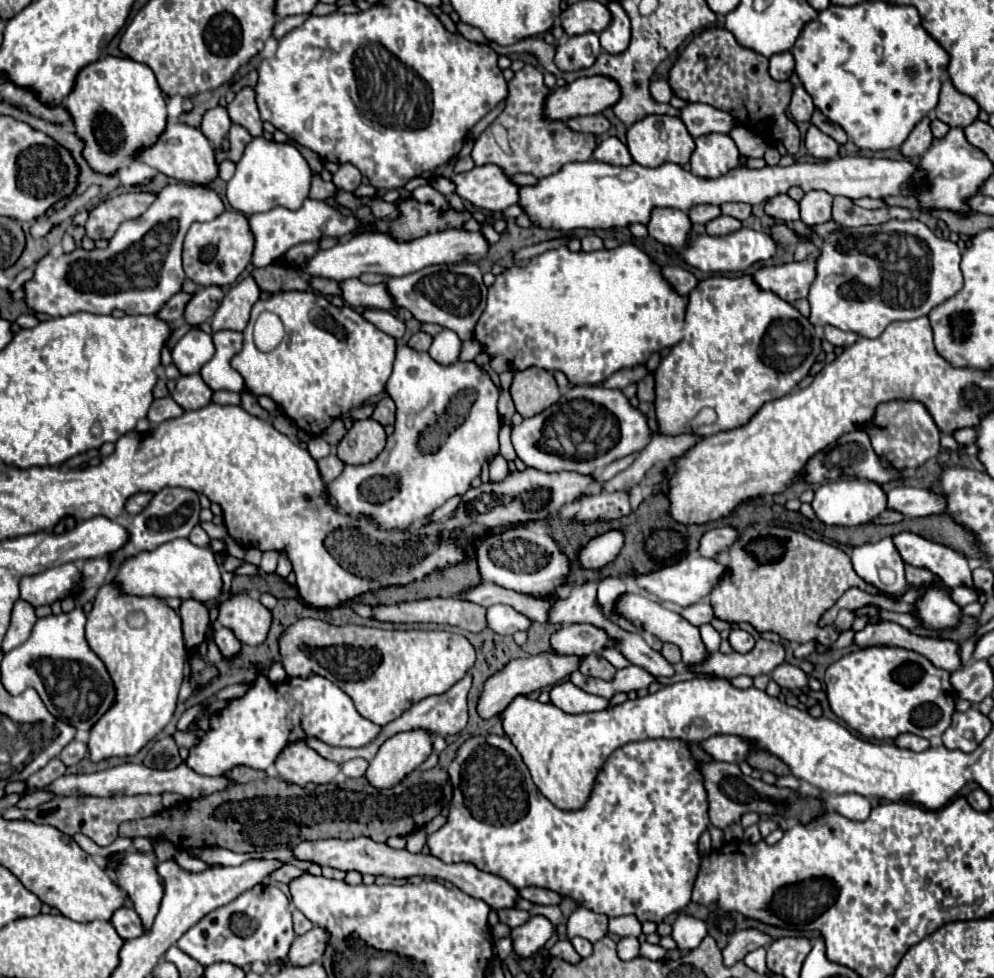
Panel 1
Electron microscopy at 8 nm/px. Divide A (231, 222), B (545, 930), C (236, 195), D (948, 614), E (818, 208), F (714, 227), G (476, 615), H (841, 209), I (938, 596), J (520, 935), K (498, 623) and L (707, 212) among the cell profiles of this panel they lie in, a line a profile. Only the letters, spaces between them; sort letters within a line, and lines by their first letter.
A
B J
C
D I
E
F
G
H
K
L

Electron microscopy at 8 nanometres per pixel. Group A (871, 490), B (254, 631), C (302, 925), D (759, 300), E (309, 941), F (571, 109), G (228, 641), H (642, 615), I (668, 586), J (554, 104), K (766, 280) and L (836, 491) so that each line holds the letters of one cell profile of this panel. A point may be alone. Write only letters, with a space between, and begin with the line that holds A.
A L
B
C
D
E
F J
G
H
I
K

